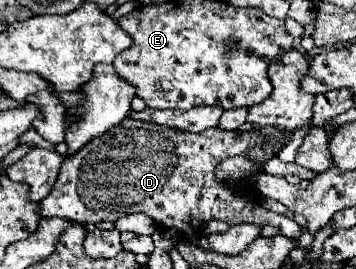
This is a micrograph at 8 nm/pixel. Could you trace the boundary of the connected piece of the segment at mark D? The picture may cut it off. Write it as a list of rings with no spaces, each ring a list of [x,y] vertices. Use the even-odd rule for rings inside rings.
[[[126,117],[108,133],[90,139],[80,151],[68,155],[60,167],[60,175],[52,193],[40,201],[42,217],[66,217],[74,223],[118,221],[124,215],[144,213],[162,229],[174,229],[186,239],[196,237],[210,219],[226,221],[228,225],[254,223],[272,225],[286,237],[300,237],[302,227],[286,215],[272,213],[260,205],[260,195],[236,187],[228,187],[216,177],[216,167],[232,157],[246,155],[252,147],[262,145],[266,137],[282,145],[290,133],[286,129],[264,127],[258,131],[226,131],[220,127],[204,133],[188,133],[168,129],[152,121]]]

